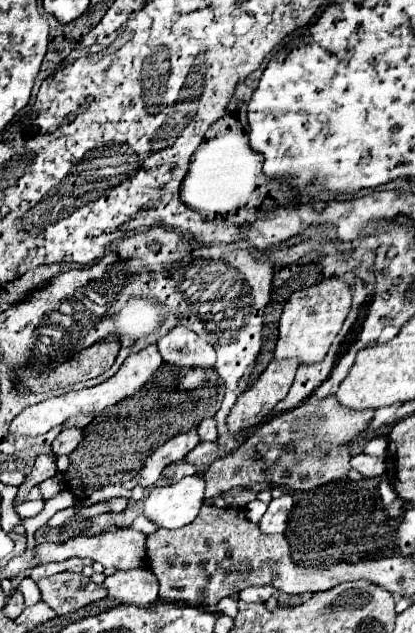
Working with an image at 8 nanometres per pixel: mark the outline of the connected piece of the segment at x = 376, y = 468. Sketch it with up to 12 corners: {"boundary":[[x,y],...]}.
{"boundary":[[355,455],[351,459],[355,471],[365,477],[385,473],[385,457]]}

